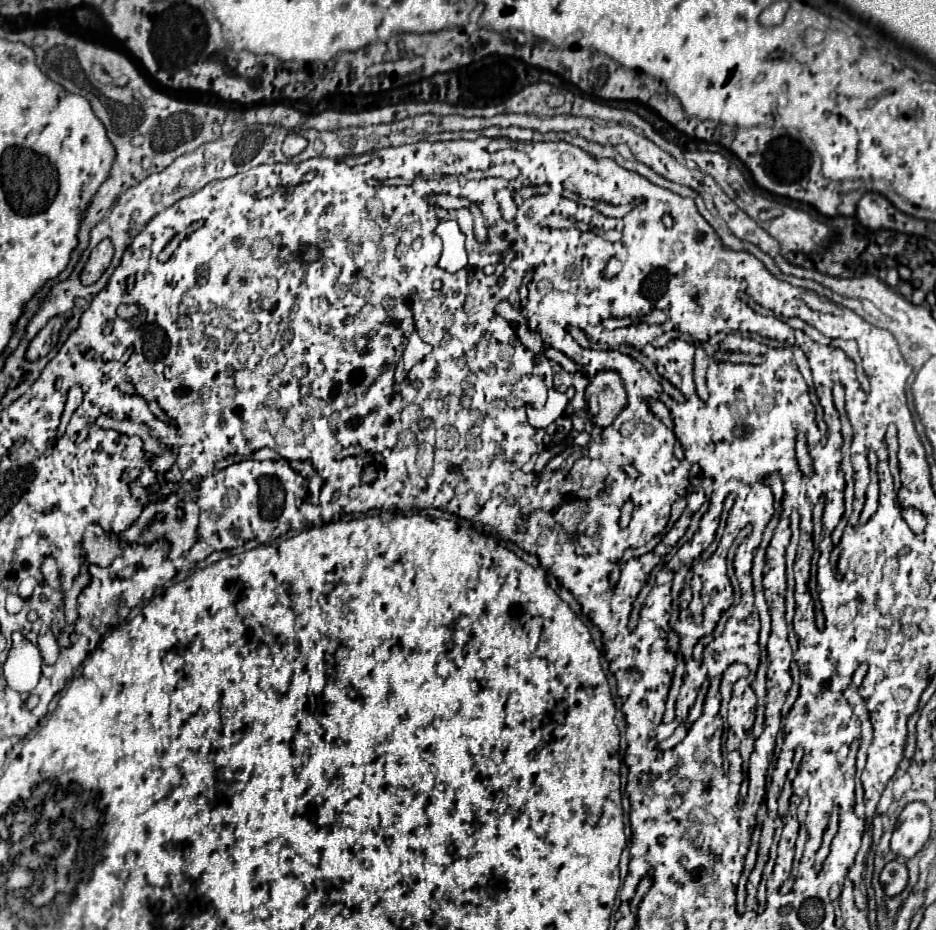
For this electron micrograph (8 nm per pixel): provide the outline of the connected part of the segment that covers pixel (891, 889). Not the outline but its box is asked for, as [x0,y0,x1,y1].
[880,859,908,897]

